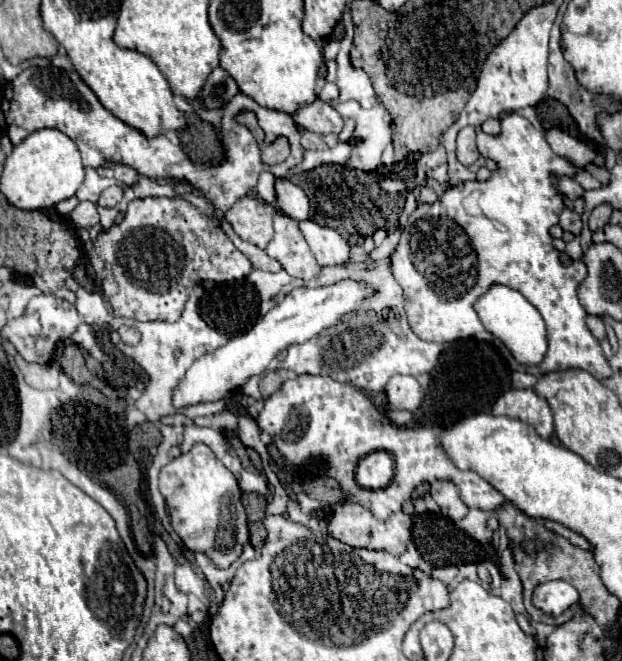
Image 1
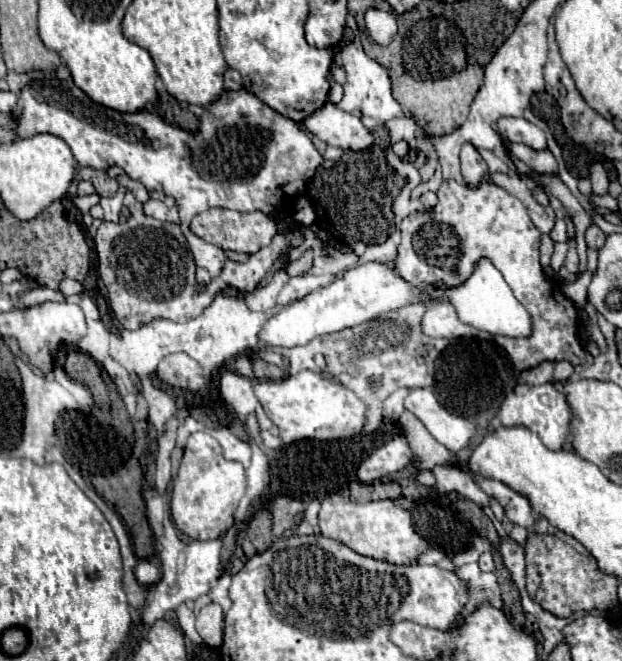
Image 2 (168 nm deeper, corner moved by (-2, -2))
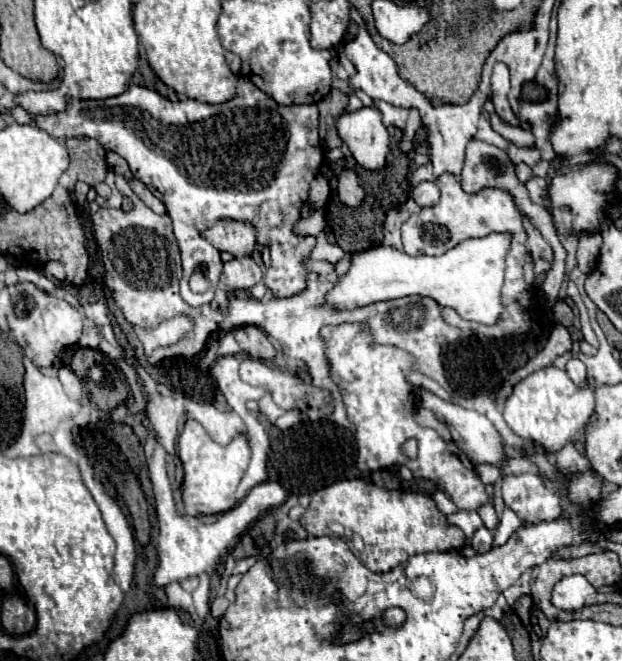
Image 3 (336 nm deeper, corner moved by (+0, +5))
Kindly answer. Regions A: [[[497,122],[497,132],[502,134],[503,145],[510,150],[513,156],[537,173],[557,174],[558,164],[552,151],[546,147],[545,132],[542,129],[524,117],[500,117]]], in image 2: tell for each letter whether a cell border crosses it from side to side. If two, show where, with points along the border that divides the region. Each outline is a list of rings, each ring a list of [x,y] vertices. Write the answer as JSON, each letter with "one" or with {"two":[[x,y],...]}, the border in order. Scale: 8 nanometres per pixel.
{"A":{"two":[[502,136],[504,135],[510,141],[525,143],[534,148],[546,147]]}}

